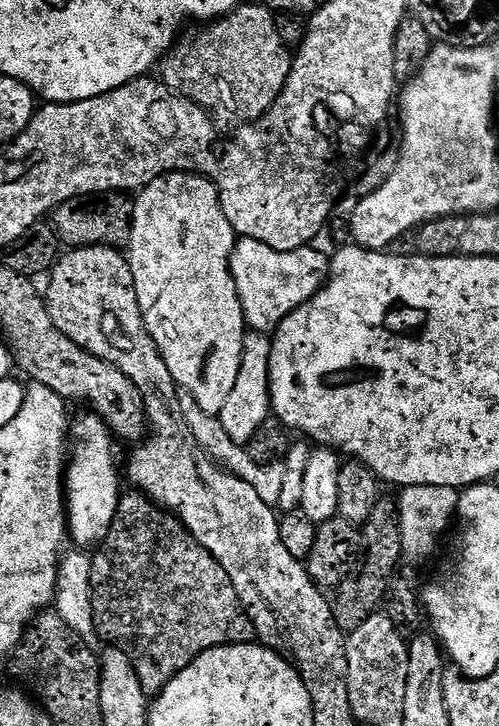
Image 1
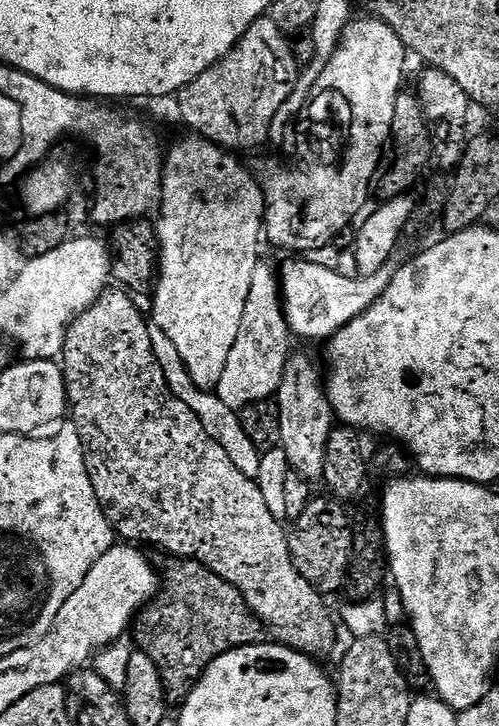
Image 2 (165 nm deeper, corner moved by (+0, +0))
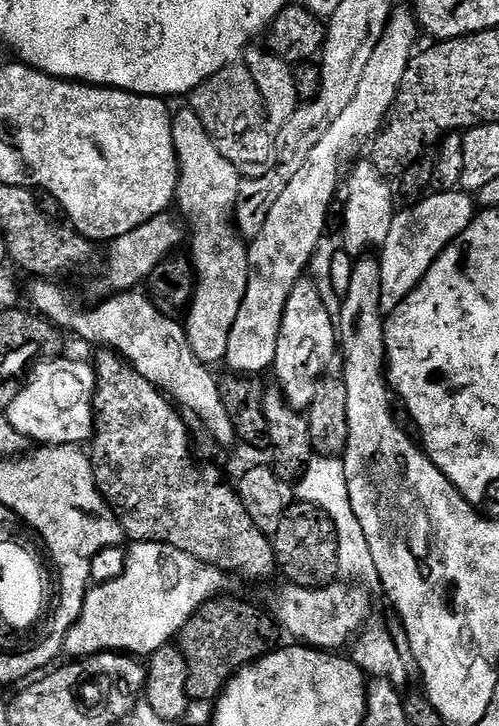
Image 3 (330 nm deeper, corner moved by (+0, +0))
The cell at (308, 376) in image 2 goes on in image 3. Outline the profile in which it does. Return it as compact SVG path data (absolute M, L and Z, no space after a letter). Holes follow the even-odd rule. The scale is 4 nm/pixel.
M305 278L294 286L290 298L286 302L286 314L282 318L282 326L278 334L278 354L274 365L274 373L280 381L278 387L288 399L288 405L292 408L307 410L310 402L314 402L314 390L318 390L318 382L323 380L332 359L338 356L338 331L330 322L330 316L326 307L322 304L322 297L318 292L318 286L313 284L311 279Z

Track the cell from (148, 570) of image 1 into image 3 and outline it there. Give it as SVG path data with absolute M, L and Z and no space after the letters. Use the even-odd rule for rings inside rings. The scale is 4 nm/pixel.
M217 598L208 601L180 631L178 647L186 658L186 694L189 700L215 701L228 679L239 668L253 664L273 651L278 625L271 615L240 600Z

